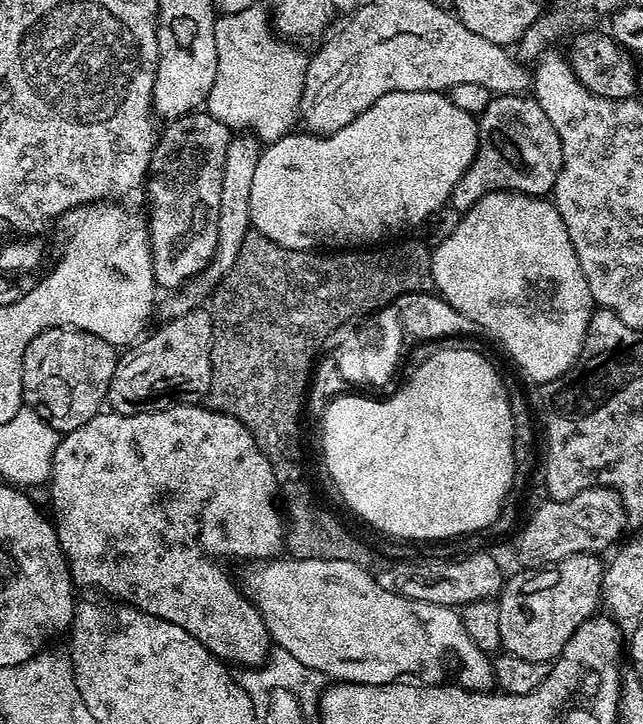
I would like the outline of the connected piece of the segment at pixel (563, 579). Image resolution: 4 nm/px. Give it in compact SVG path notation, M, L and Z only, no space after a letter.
M591 552L574 554L570 558L562 558L557 564L549 564L546 568L519 570L504 581L498 593L498 619L500 619L504 652L514 654L518 658L530 658L530 662L551 662L563 652L566 642L592 616L597 615L601 607L601 588L605 574L605 561Z

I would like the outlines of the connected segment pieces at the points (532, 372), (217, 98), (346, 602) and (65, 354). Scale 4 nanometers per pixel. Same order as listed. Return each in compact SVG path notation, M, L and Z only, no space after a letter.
M487 192L468 212L461 215L450 238L431 249L435 291L454 310L466 314L477 329L485 328L500 340L508 356L537 385L550 382L574 366L586 338L594 311L590 286L582 274L570 234L551 199L527 196L521 192Z
M253 6L246 10L238 10L237 12L225 12L219 17L214 26L214 46L218 50L218 74L214 74L214 86L210 90L206 101L206 111L209 116L218 118L218 122L222 122L229 130L247 130L257 138L261 145L267 146L278 142L278 138L289 135L297 127L300 120L300 103L302 102L302 86L306 82L306 70L310 59L309 53L303 52L303 47L297 46L292 42L285 42L274 31L274 25L267 11L263 12L259 6Z
M273 558L263 562L252 562L247 565L248 573L242 579L242 588L249 600L266 622L266 630L271 643L275 647L286 650L302 662L302 666L310 666L318 670L325 678L331 678L336 682L345 684L390 684L401 678L415 678L419 683L429 686L437 684L455 683L458 688L467 688L469 692L486 692L493 687L492 660L489 653L483 652L466 634L466 626L460 620L460 612L455 607L447 604L435 604L434 602L418 602L414 598L406 598L394 594L390 590L382 590L379 579L368 573L367 567L361 566L354 560L297 560L295 558Z
M83 327L47 328L26 346L26 354L22 358L23 403L37 412L58 433L78 430L78 426L86 426L86 422L90 422L90 418L97 416L105 407L117 359L117 345L85 332Z

